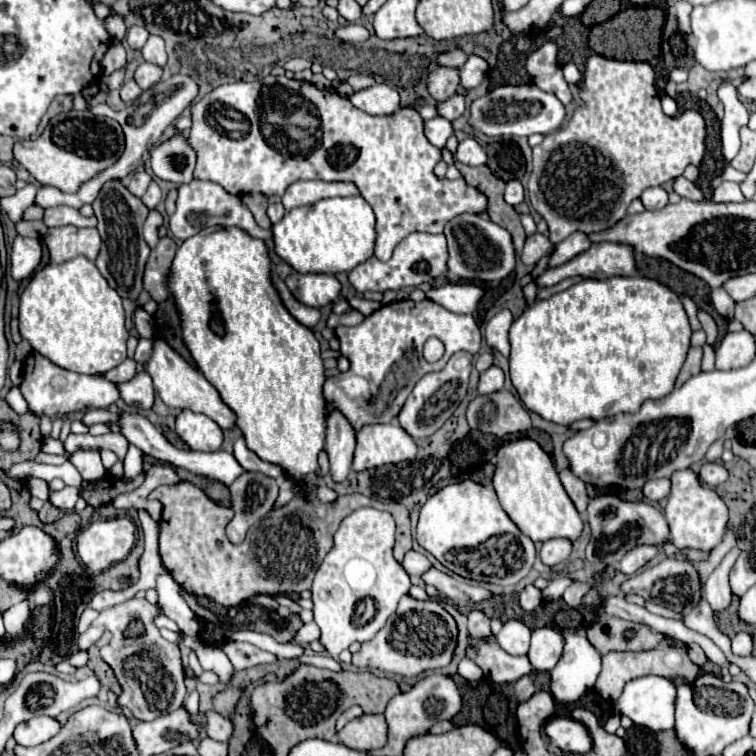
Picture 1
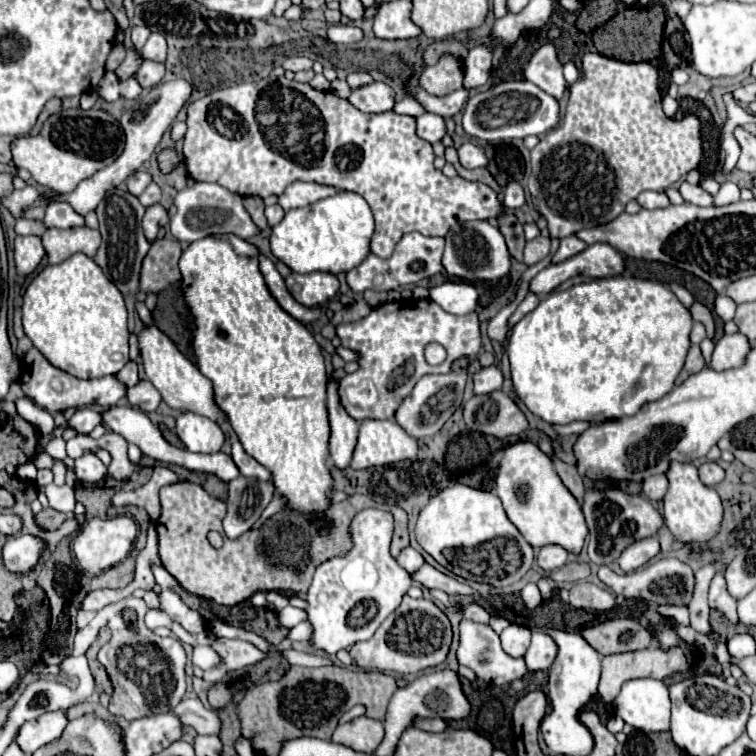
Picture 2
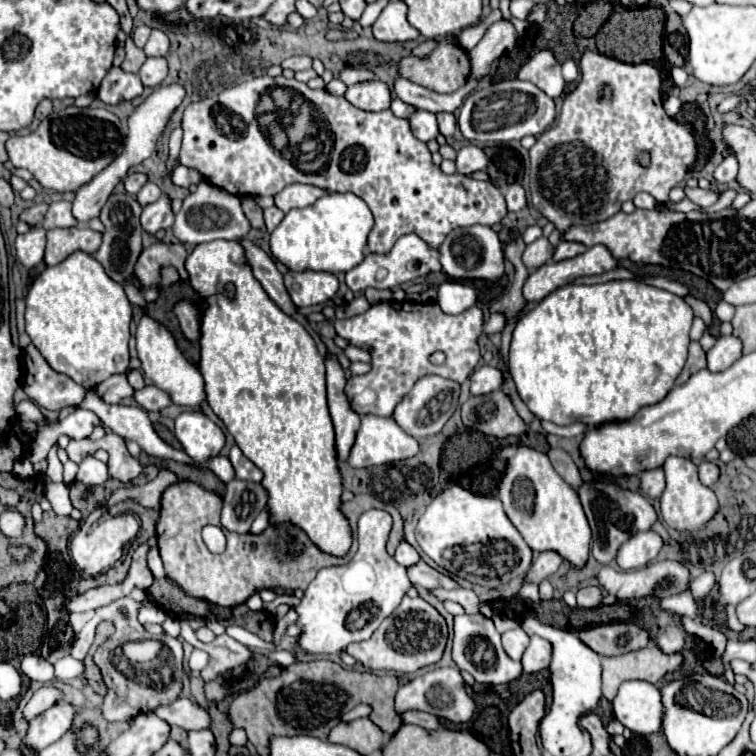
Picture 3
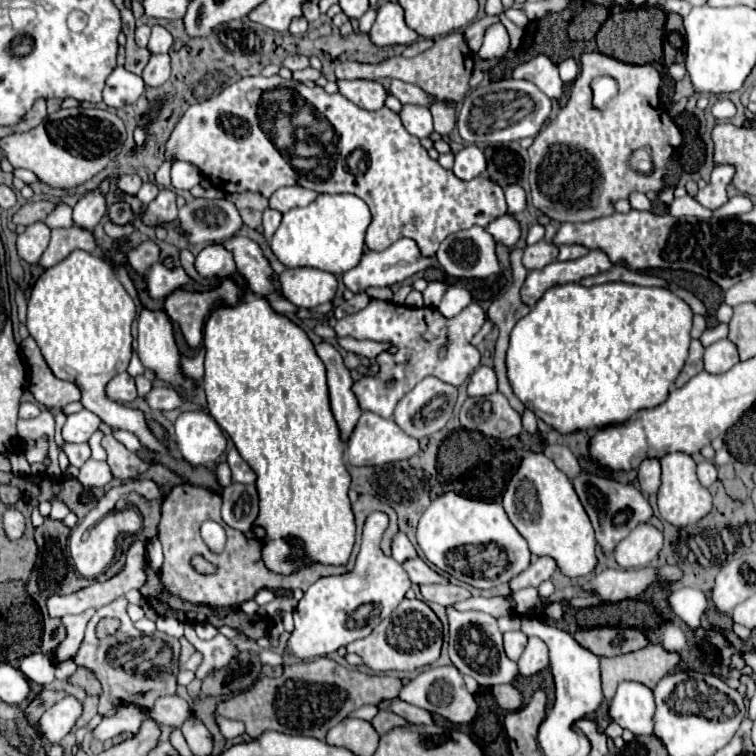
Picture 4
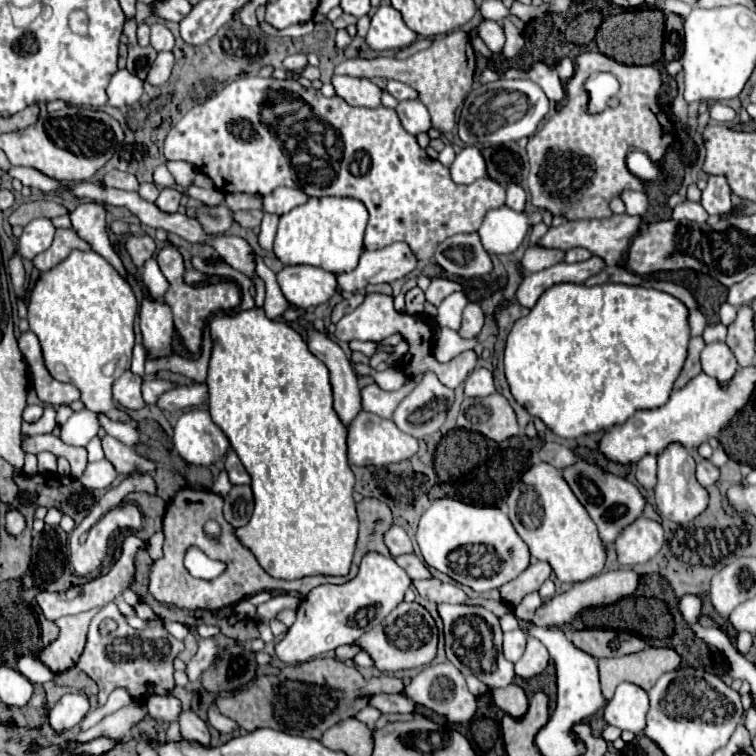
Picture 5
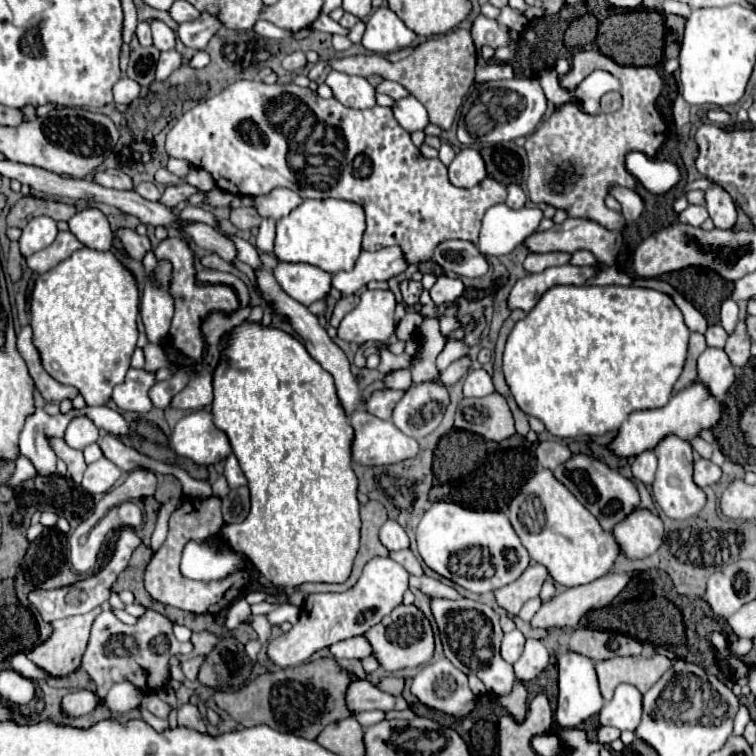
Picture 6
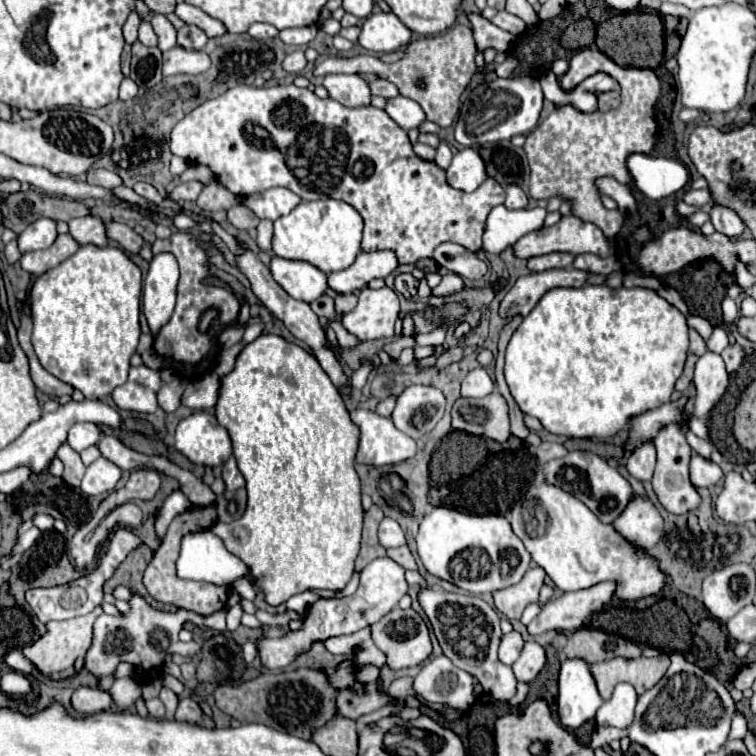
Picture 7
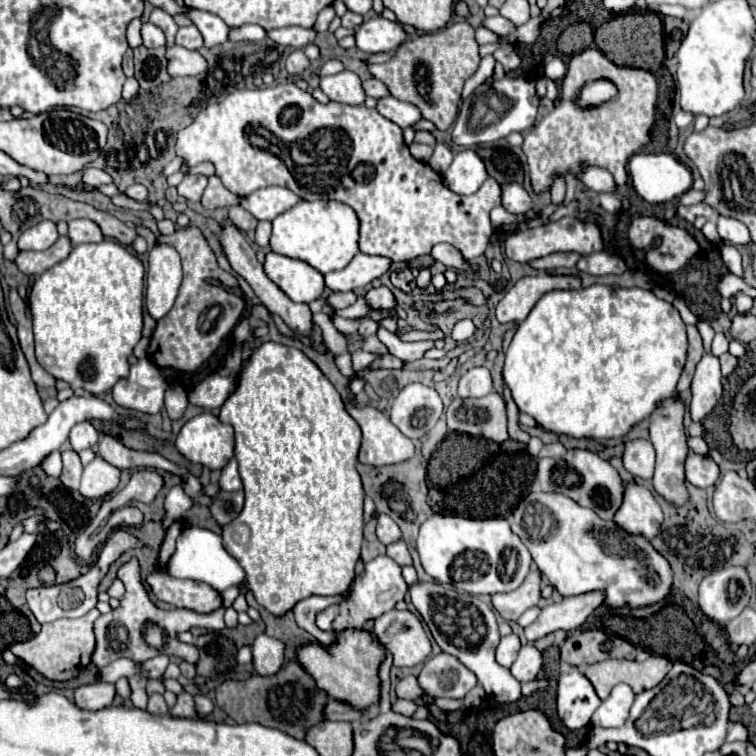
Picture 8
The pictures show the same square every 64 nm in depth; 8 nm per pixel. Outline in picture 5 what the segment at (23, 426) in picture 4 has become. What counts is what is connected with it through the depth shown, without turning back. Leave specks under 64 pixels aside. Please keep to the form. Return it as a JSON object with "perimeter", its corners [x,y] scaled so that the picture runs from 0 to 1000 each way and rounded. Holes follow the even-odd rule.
{"perimeter":[[[58,537],[58,548],[53,556],[45,558],[45,574],[66,574],[74,566],[74,542],[69,537]]]}

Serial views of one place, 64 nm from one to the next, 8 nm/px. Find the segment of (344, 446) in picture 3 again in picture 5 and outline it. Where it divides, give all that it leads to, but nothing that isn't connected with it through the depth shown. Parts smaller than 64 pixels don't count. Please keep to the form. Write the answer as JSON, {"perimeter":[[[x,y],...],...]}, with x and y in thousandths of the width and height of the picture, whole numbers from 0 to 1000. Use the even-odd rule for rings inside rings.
{"perimeter":[[[405,431],[405,434],[410,442],[407,444],[410,466],[418,474],[423,474],[437,492],[442,542],[447,553],[452,556],[452,561],[463,563],[463,558],[474,550],[479,537],[476,537],[476,513],[471,505],[471,495],[460,479],[460,471],[431,442],[418,439],[413,431]]]}

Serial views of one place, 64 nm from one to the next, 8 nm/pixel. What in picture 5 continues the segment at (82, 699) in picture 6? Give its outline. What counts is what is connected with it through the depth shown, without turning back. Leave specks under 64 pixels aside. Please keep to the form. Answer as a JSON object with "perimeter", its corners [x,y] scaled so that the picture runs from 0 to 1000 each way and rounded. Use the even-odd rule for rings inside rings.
{"perimeter":[[[87,918],[82,921],[74,934],[66,937],[63,942],[63,955],[74,971],[82,971],[93,966],[95,960],[106,958],[108,950],[114,947],[119,931],[111,918]]]}

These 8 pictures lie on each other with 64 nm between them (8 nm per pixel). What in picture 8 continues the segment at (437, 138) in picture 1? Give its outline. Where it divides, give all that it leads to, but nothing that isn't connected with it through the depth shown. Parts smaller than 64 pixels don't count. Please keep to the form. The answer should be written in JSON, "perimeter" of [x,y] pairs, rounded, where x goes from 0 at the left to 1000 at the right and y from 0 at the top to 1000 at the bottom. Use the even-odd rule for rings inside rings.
{"perimeter":[[[511,127],[511,130],[503,130],[500,132],[500,146],[505,153],[511,153],[513,159],[519,159],[521,164],[526,164],[529,169],[540,169],[540,167],[548,167],[558,151],[556,146],[542,138],[542,135],[534,135],[534,132],[526,132],[521,127]]]}

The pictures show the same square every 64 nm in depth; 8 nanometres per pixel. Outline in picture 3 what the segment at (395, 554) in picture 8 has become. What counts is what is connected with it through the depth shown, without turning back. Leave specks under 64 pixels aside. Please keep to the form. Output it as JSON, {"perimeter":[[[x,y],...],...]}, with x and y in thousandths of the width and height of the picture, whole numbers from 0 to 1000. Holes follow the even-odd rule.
{"perimeter":[[[556,741],[556,746],[548,746],[545,751],[540,751],[540,762],[542,762],[542,770],[548,775],[561,775],[566,780],[574,780],[574,778],[590,778],[590,780],[606,778],[603,767],[598,767],[595,762],[569,751],[561,741]]]}

